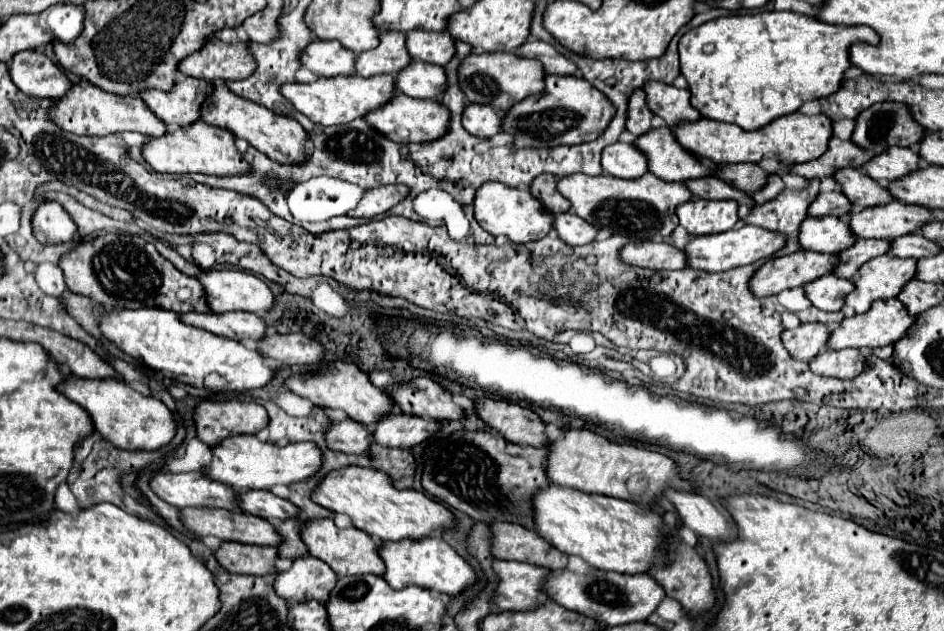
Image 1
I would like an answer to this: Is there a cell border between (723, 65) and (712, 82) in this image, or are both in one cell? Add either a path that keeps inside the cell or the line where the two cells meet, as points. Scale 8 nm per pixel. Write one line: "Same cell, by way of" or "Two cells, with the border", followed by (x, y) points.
Same cell, by way of (717, 75)

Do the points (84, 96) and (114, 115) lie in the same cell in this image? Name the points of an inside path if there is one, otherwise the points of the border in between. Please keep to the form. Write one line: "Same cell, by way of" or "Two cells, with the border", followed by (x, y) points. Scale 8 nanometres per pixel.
Same cell, by way of (98, 103)

